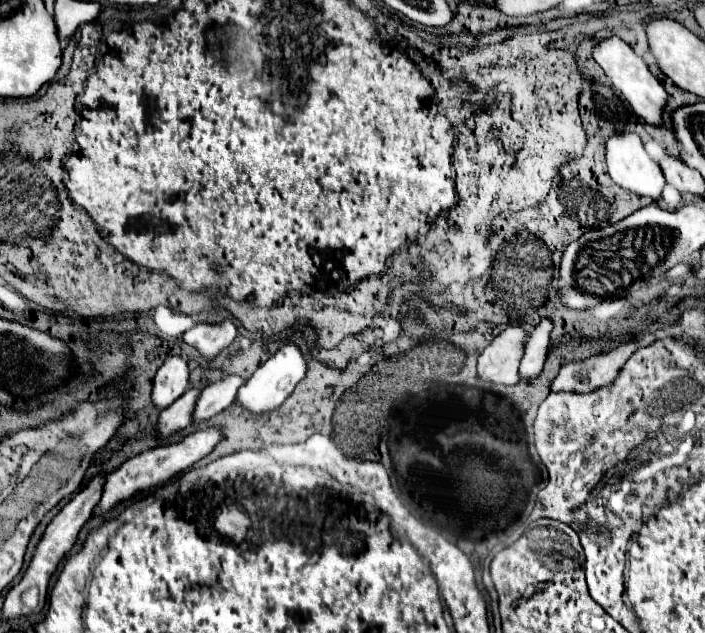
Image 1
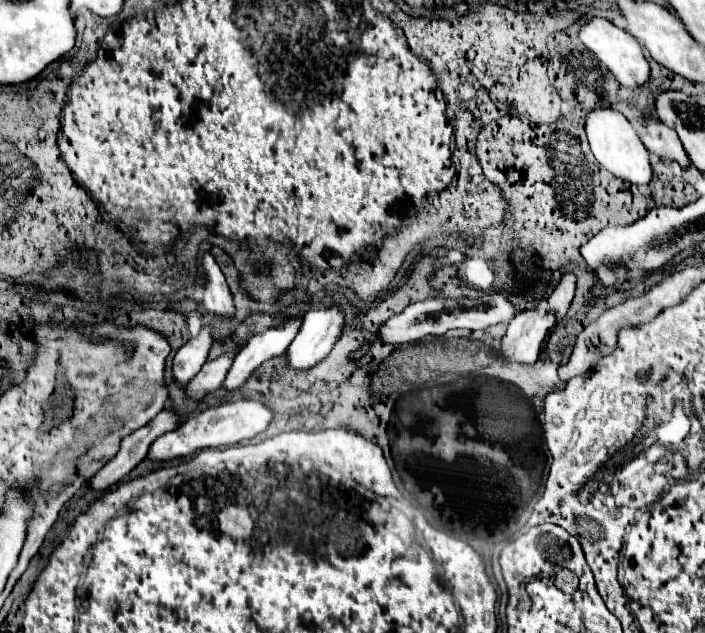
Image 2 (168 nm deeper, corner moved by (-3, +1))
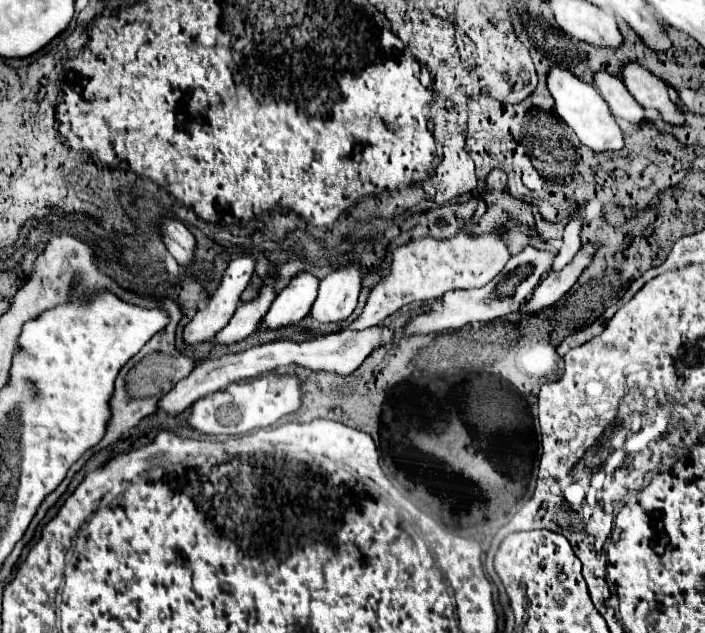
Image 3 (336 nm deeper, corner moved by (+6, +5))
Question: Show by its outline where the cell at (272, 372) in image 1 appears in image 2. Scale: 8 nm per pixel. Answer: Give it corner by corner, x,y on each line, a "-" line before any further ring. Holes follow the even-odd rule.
335,305
309,311
301,321
299,333
291,341
291,347
285,351
285,365
293,371
307,371
321,363
339,339
341,323
343,319

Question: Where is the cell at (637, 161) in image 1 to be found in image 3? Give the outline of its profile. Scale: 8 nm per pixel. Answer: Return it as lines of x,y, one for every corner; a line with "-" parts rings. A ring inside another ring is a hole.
550,67
546,75
546,87
554,99
554,109
572,127
572,131
584,145
588,145
594,151
620,151
624,147
624,137
618,123
614,121
606,101
590,83
582,81
566,69

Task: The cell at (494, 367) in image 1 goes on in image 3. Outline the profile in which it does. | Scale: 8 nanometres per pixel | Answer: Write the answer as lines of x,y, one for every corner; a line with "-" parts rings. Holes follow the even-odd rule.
584,243
578,251
578,257
572,259
562,271
550,271
548,277
534,289
534,295
528,303
522,305
522,313
536,313
552,303
556,303
562,295
570,291
570,287
576,283
576,279
582,275
582,271
592,263
594,253
598,251
600,243

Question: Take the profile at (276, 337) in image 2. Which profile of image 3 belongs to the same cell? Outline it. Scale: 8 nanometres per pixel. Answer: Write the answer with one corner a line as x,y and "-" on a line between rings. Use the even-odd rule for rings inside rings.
312,271
298,273
290,285
278,293
274,299
268,315
260,323
260,331
266,329
278,329
284,325
298,323
302,317
310,313
310,307
318,295
318,283
320,279

